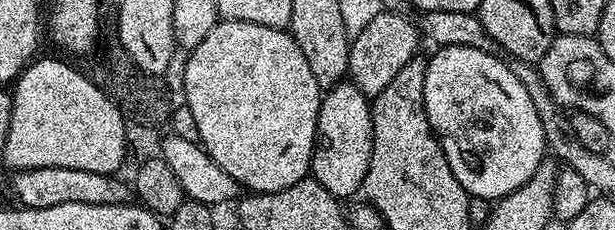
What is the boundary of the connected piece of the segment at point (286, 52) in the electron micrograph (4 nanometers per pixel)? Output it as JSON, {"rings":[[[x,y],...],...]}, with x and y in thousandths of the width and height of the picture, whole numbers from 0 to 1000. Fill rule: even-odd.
{"rings":[[[361,83],[319,196],[306,248],[306,300],[299,300],[299,461],[312,474],[312,509],[319,509],[319,561],[325,561],[322,622],[376,770],[382,778],[402,835],[424,839],[429,830],[454,830],[468,822],[468,804],[481,804],[481,787],[499,774],[506,757],[504,687],[511,678],[511,604],[517,587],[517,496],[524,452],[525,383],[517,374],[514,335],[507,335],[507,300],[501,300],[501,265],[494,265],[494,230],[488,230],[488,196],[481,196],[478,157],[470,130],[455,117],[431,117],[403,91],[384,91],[382,83]]]}

